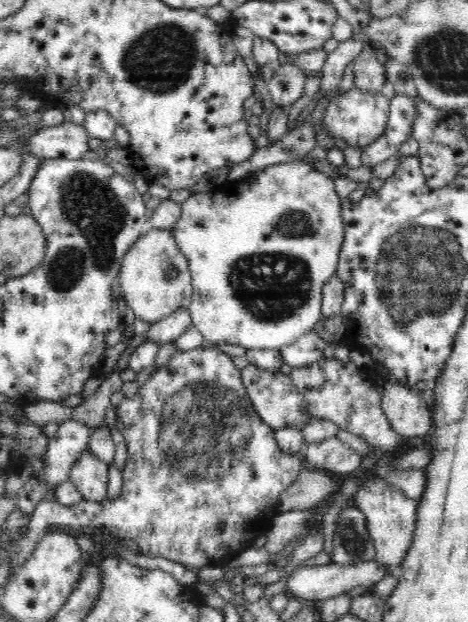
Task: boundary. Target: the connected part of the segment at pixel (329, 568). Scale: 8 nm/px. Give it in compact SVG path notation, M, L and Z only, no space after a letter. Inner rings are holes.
M375 558L347 565L330 561L324 565L296 567L293 573L289 574L288 580L292 593L288 593L288 596L290 599L298 598L300 601L306 601L309 604L318 604L326 598L334 598L334 596L339 596L356 588L356 586L368 587L374 585L384 576L385 572Z

